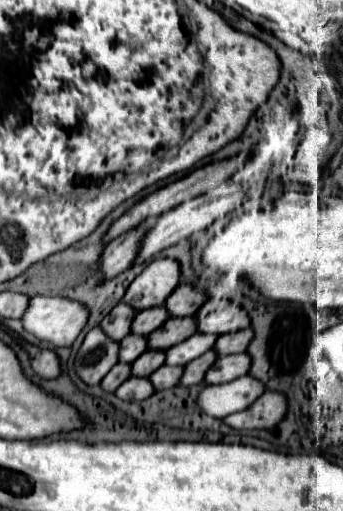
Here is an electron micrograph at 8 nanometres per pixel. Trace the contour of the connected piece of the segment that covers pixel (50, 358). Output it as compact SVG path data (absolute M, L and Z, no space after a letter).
M43 349L39 355L33 357L33 369L43 379L55 379L61 375L61 359L55 351Z

